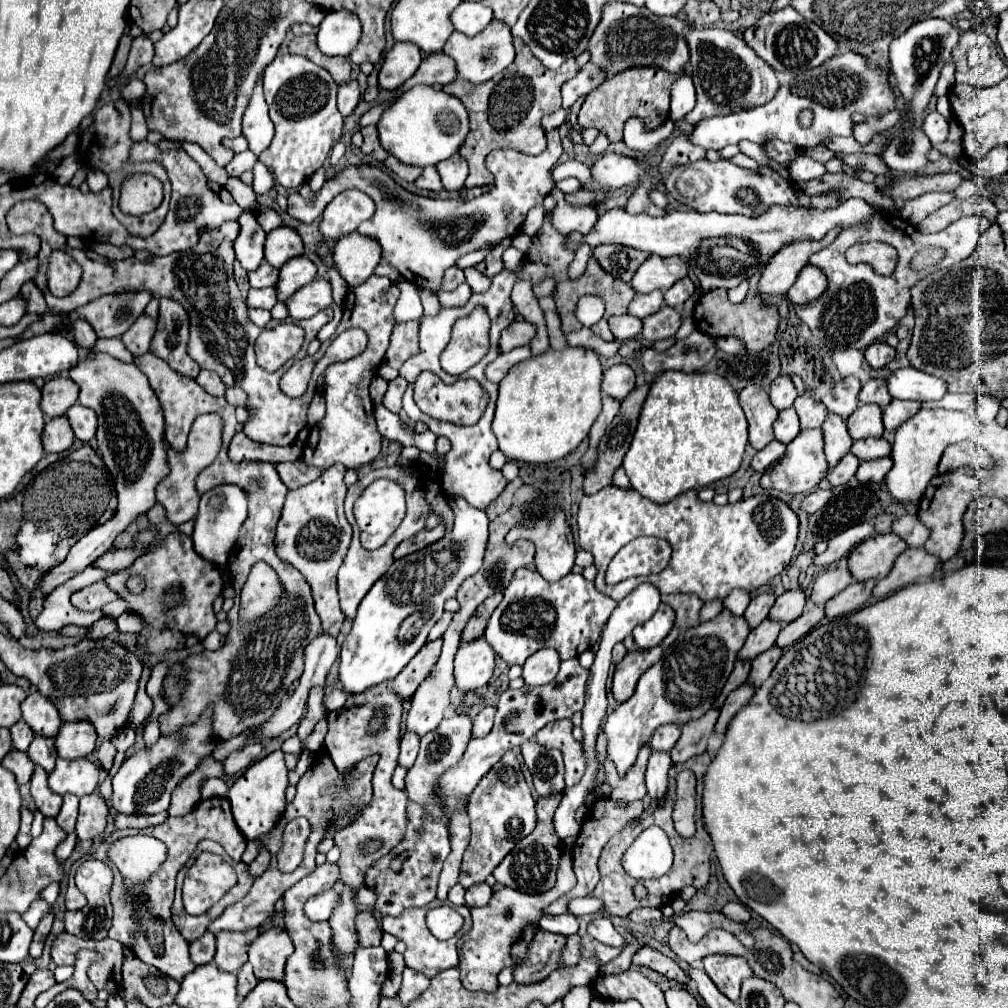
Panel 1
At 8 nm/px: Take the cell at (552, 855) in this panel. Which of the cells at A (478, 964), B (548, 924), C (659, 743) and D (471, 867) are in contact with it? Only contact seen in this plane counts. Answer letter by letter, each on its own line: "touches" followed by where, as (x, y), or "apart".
A: touches (550, 888)
B: apart
C: apart
D: touches (520, 838)

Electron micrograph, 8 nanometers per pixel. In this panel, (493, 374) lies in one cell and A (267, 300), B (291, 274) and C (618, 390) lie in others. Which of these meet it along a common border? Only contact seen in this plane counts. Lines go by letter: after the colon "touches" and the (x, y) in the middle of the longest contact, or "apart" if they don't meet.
A: apart
B: apart
C: apart

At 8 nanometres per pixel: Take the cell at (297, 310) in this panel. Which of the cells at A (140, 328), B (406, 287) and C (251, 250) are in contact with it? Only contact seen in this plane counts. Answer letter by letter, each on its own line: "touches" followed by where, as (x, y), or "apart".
A: apart
B: apart
C: apart

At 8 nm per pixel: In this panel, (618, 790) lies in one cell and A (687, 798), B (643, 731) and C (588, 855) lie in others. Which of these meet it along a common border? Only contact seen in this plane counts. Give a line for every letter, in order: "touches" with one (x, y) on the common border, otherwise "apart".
A: apart
B: touches (629, 767)
C: touches (624, 806)

